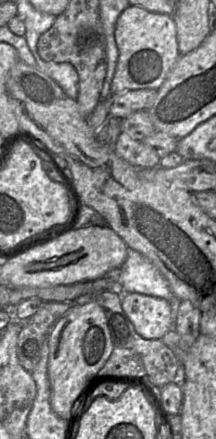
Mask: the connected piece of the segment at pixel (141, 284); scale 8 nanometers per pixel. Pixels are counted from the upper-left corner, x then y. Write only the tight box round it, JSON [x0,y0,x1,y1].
[118,248,181,328]

